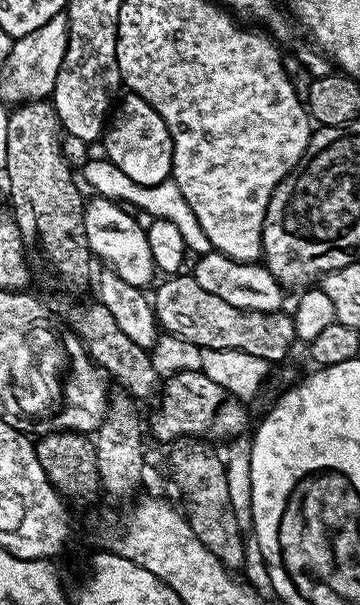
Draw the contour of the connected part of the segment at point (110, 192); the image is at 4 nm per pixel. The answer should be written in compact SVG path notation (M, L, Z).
M65 133L61 139L63 146L63 155L74 168L83 166L82 174L80 173L83 183L94 188L92 189L97 195L104 196L110 200L119 203L138 207L142 211L150 214L153 219L172 221L179 231L182 233L183 241L186 242L189 251L195 255L203 255L206 250L206 241L202 234L202 228L198 224L198 220L194 217L194 212L190 210L189 203L182 196L182 192L178 190L178 186L171 180L164 181L158 185L142 185L134 182L132 178L127 177L118 166L114 166L112 162L89 160L86 154L86 144L80 138Z

